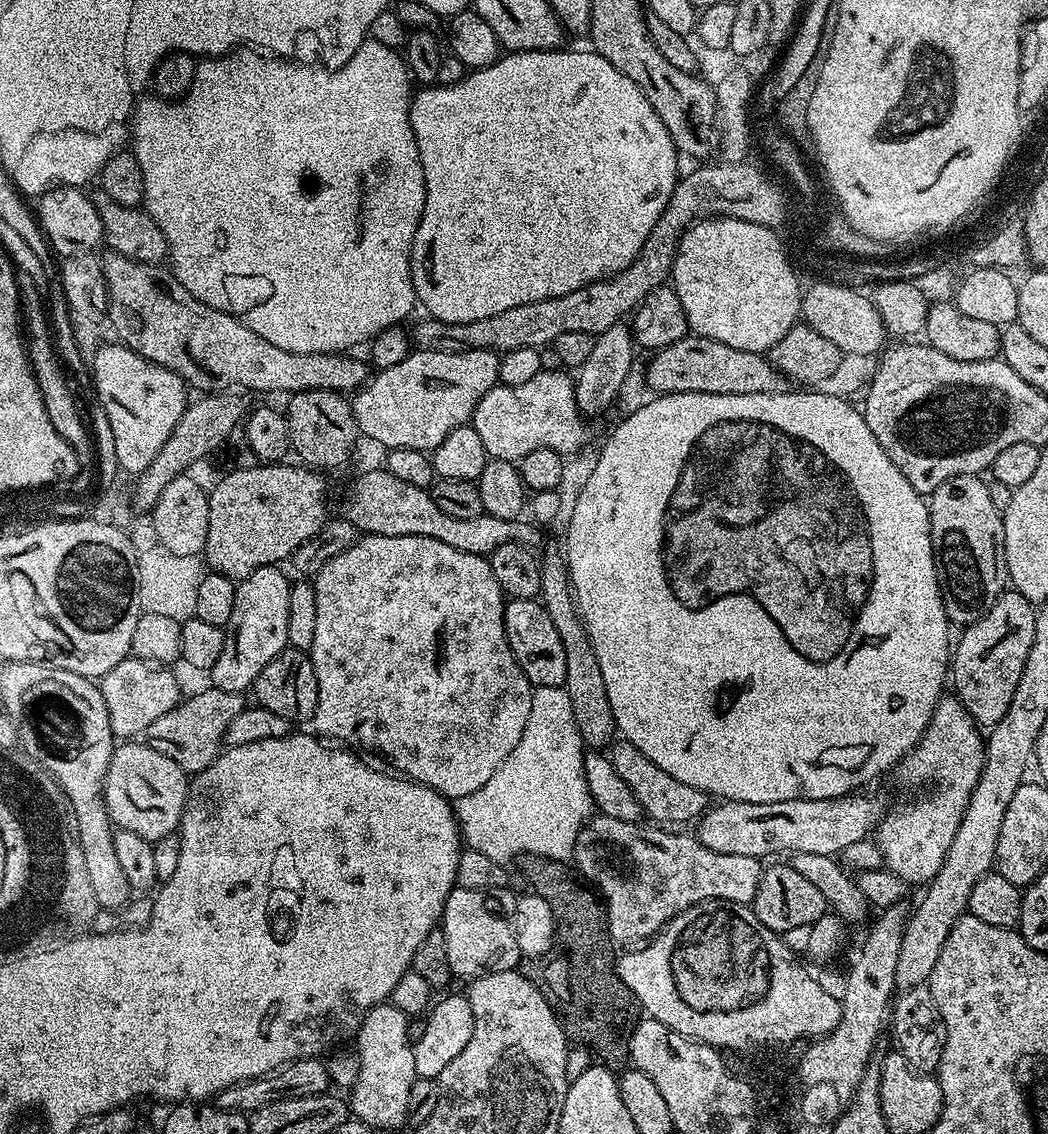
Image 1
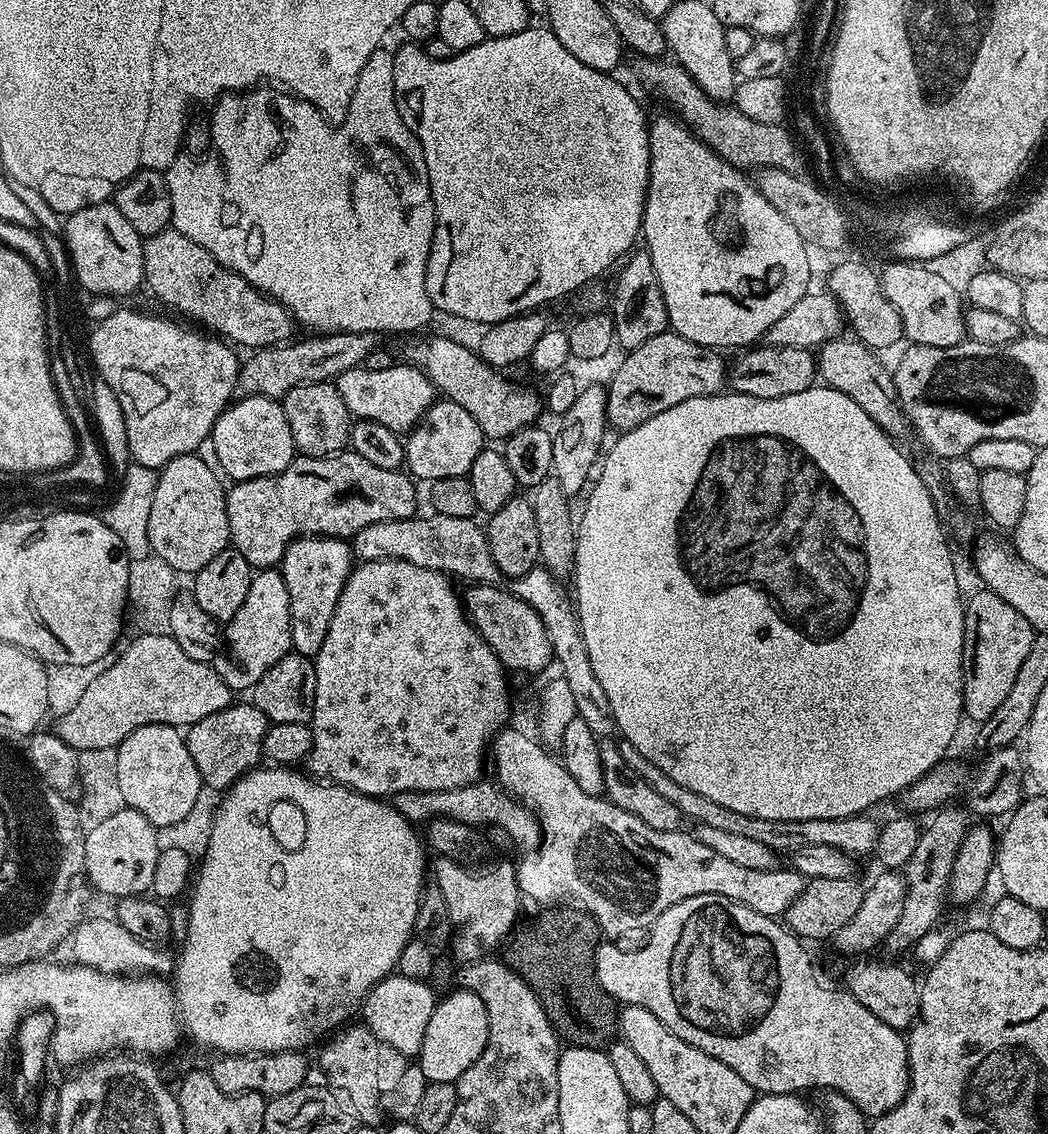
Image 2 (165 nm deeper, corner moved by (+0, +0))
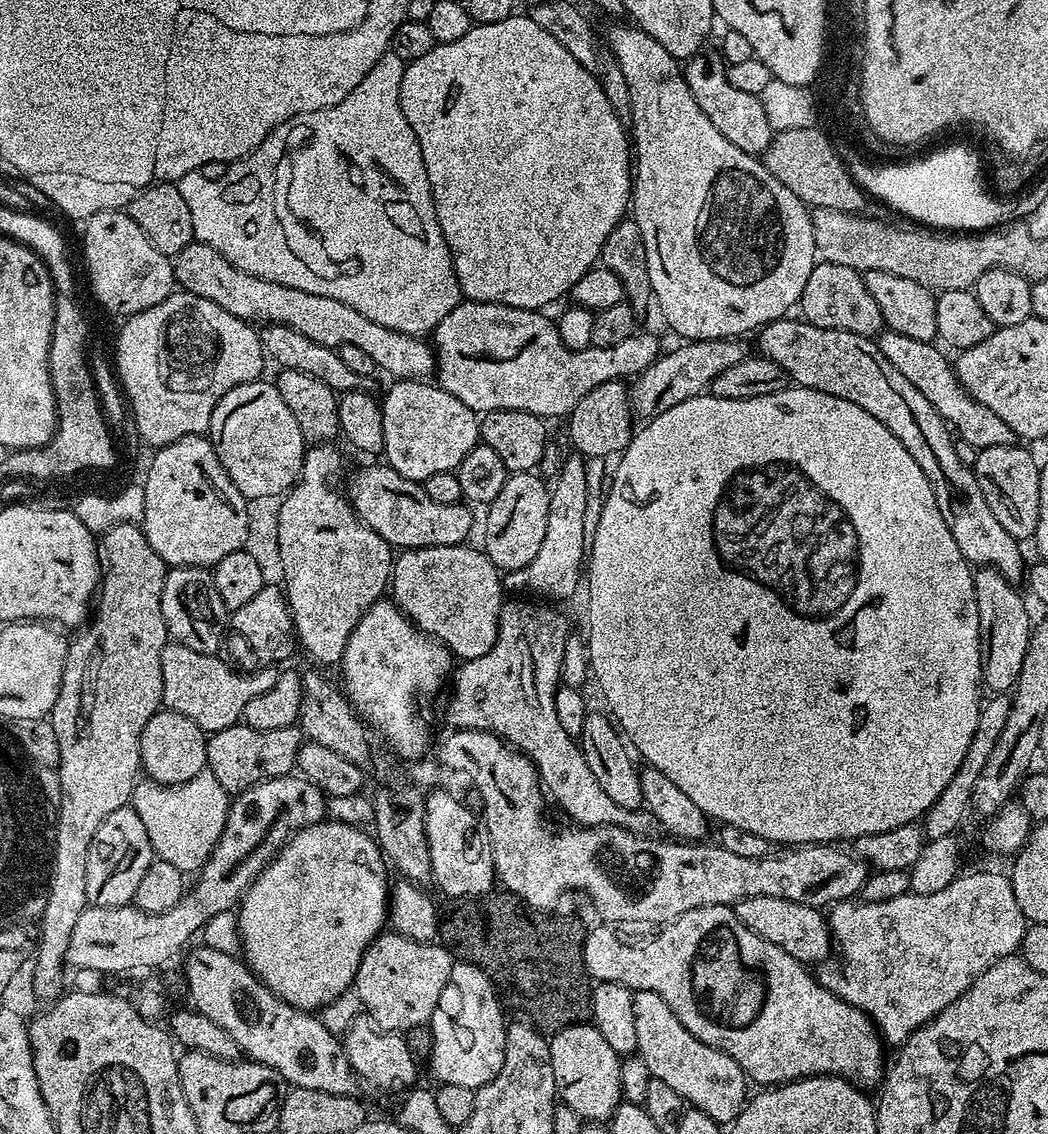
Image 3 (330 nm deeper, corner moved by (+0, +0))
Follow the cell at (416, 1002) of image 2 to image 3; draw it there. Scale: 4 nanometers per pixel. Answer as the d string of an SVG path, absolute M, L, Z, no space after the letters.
M384 930L368 947L358 966L354 991L377 1029L408 1034L411 1028L431 1021L453 963L453 953L443 943L414 942L414 938Z

